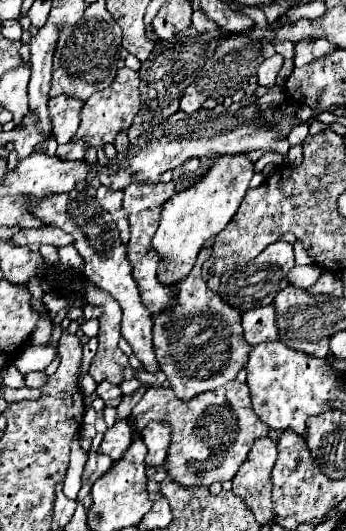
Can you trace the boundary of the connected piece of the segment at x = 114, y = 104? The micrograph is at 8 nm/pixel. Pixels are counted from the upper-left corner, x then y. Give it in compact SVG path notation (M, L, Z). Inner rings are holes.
M127 67L119 69L115 81L111 83L111 87L91 95L91 99L85 101L85 105L83 105L83 123L79 125L75 139L87 137L87 145L91 145L95 149L103 149L105 143L113 143L113 139L119 131L129 129L129 125L133 123L133 117L139 111L141 95L139 95L137 87L139 87L137 71L131 71Z

